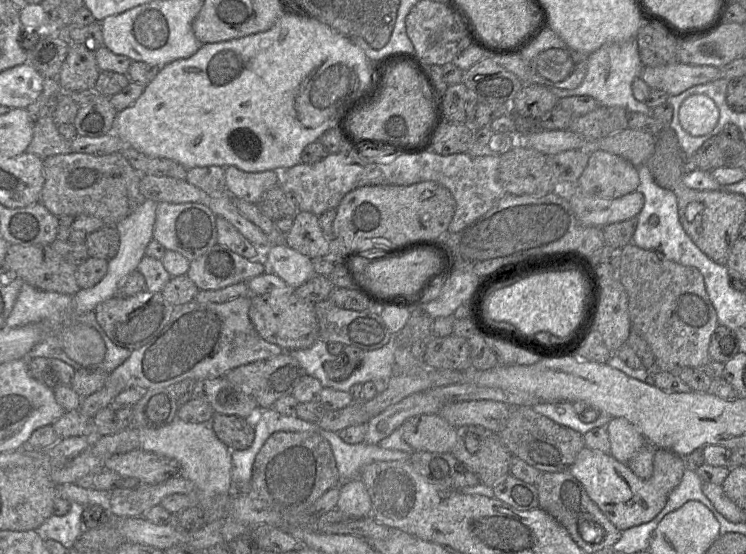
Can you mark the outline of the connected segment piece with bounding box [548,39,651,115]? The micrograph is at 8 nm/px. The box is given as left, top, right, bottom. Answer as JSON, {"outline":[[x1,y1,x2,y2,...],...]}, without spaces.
{"outline":[[635,39,625,42,610,42,602,45,589,55,587,73,582,83,575,89,560,89,548,87,559,98,567,96,591,96,602,106,622,107,629,113,640,112,651,114,651,109,645,102,638,101,632,93,632,82,640,77,644,65,640,59]]}

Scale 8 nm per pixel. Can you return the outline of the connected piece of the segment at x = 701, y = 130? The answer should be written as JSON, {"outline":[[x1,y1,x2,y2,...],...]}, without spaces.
{"outline":[[702,94,691,95,679,109,682,128,692,136,710,133,719,121,719,109,712,99]]}

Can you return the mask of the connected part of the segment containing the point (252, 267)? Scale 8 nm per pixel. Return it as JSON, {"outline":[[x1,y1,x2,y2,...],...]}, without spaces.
{"outline":[[216,244,206,253,190,261,186,276,199,291,219,290,265,273,262,258,248,260,227,247]]}

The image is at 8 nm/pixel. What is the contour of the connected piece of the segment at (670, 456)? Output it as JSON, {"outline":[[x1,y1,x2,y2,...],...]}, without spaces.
{"outline":[[584,447,577,455,568,471,584,486,589,497,599,507,609,521,620,531,649,522,665,507,669,494,676,488,686,469,684,458,674,452,656,448,653,458,653,474,649,479,639,478,626,463,616,460,610,453,603,453]]}

